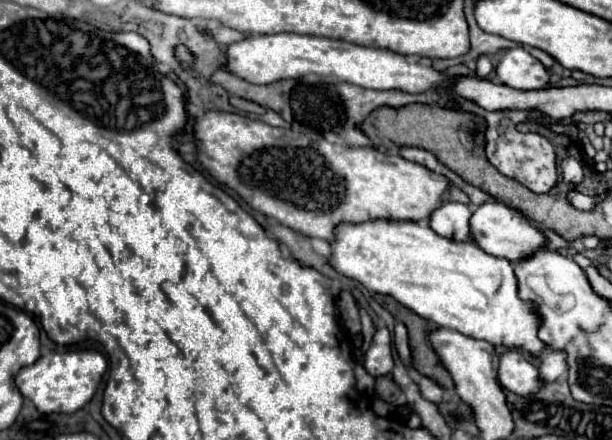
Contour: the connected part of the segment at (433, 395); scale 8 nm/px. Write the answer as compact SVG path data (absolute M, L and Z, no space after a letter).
M413 374L413 380L419 386L419 392L425 400L435 402L435 404L443 400L443 388L439 384L435 384L433 380L429 380L427 376L421 376L421 374Z

